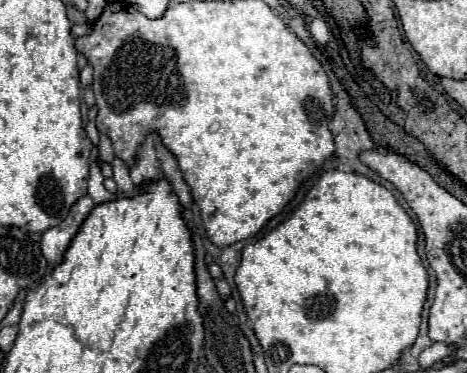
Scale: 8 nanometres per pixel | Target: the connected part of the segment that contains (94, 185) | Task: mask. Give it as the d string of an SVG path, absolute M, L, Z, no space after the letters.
M93 148L93 152L91 152L91 176L89 176L89 196L93 198L93 202L95 202L95 204L103 204L103 202L115 200L117 196L105 190L105 186L103 186L103 174L101 174L99 166L95 164L95 160L97 160L97 148Z

